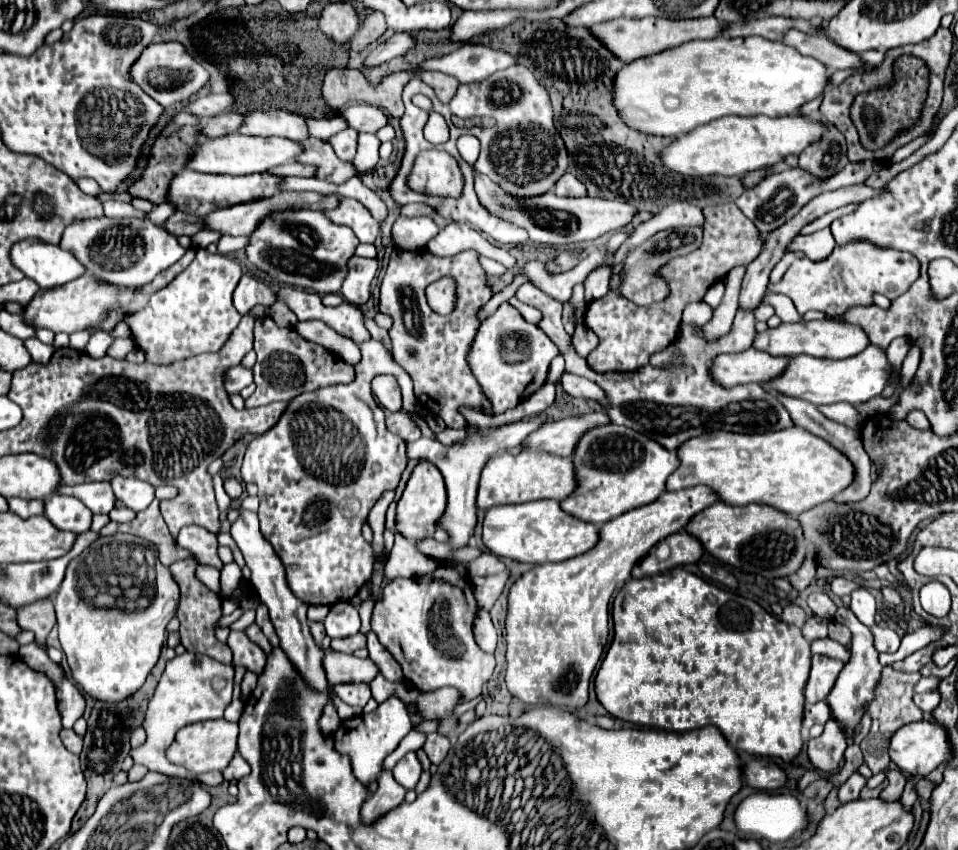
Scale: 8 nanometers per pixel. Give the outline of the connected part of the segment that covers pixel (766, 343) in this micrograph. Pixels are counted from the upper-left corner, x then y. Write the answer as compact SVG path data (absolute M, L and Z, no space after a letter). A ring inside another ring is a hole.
M812 320L812 322L796 322L796 324L780 324L778 328L768 328L766 332L758 332L752 344L756 350L768 352L770 356L798 356L798 354L808 354L816 358L850 358L858 352L862 352L868 346L868 338L862 332L860 326L852 326L846 322L838 320Z

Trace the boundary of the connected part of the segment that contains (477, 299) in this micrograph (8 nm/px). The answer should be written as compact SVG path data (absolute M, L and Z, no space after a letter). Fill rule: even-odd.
M426 248L414 252L394 250L390 256L390 264L380 286L380 312L390 314L394 320L392 330L388 332L392 338L394 360L410 374L416 398L432 414L440 416L448 428L466 426L466 420L458 412L460 404L468 408L490 406L466 364L466 352L480 326L476 320L476 310L490 298L490 280L478 264L478 254L474 250L460 252L446 260L432 256ZM442 276L452 276L458 282L458 304L448 316L434 314L424 296L424 288ZM412 348L416 350L416 356L408 354Z

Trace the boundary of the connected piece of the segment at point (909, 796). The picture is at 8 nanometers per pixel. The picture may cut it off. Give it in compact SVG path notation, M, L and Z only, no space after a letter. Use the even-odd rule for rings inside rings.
M911 776L908 778L907 783L904 788L904 792L900 798L902 805L904 805L905 810L911 810L913 805L917 801L917 794L915 792L916 782L920 780L920 776Z

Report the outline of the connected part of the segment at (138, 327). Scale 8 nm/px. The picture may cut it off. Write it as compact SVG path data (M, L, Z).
M198 250L192 264L174 282L158 290L146 308L124 316L136 348L146 354L146 362L172 364L202 352L218 352L242 320L232 304L232 292L240 276L242 268L234 258Z

